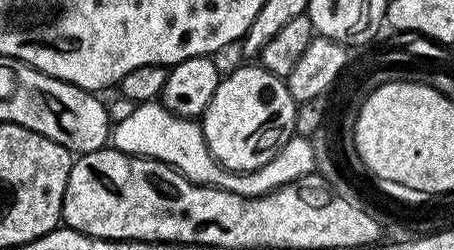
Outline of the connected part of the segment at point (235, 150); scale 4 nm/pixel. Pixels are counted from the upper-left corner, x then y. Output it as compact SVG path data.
M259 65L240 67L229 75L227 72L214 97L210 97L210 105L202 116L204 140L212 156L229 171L253 171L269 163L293 138L297 106L281 76Z

